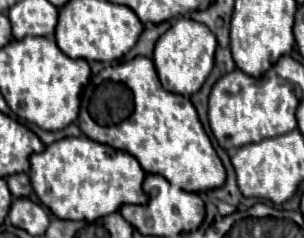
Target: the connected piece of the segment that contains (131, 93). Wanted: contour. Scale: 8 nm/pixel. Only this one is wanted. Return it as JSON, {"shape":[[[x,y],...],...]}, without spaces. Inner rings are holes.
{"shape":[[[147,57],[109,65],[93,77],[81,97],[79,129],[93,141],[133,155],[145,173],[165,177],[173,187],[203,193],[225,183],[225,167],[217,157],[193,103],[161,87],[155,65]]]}

